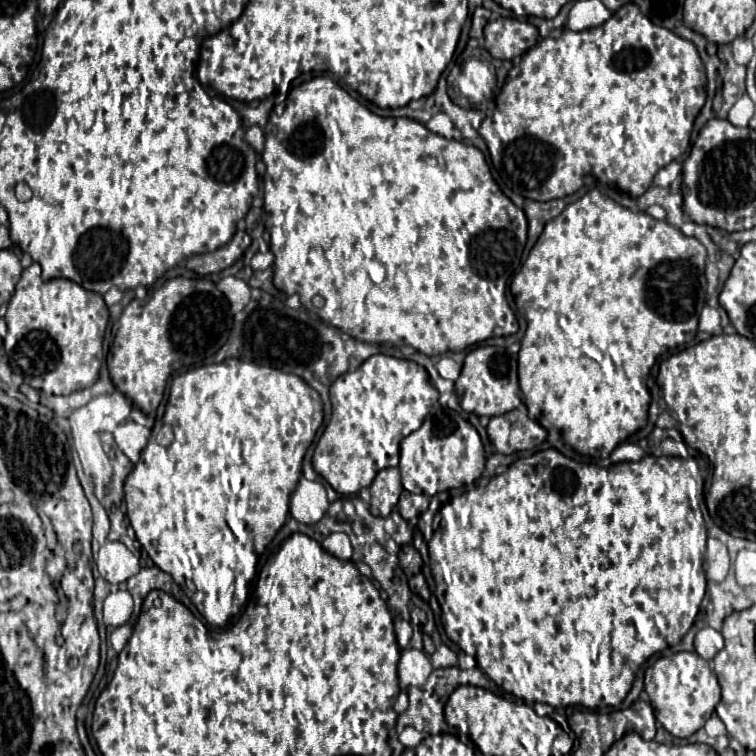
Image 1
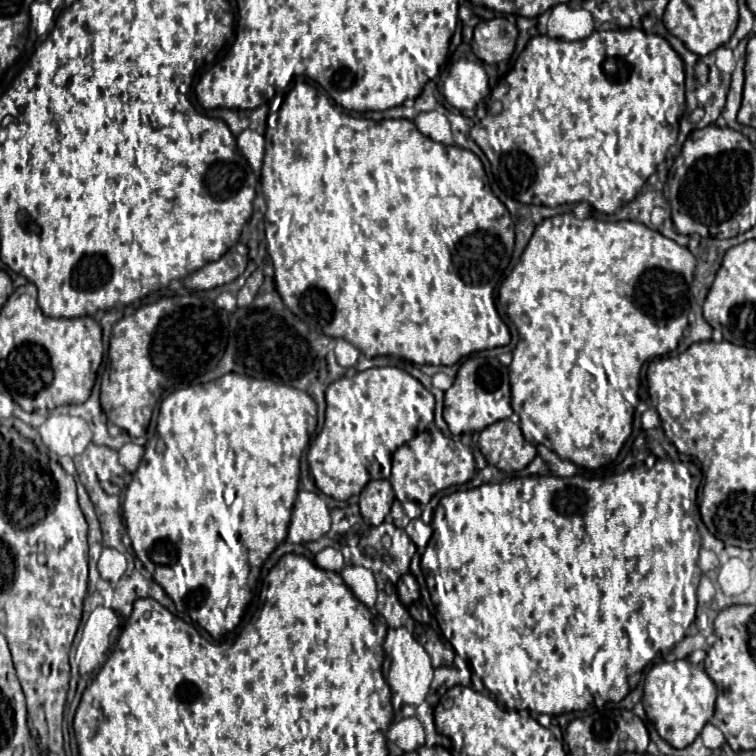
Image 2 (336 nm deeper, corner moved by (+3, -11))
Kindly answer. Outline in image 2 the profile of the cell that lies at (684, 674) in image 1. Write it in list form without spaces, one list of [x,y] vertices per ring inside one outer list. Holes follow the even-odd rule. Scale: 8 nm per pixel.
[[[690,660],[662,662],[650,668],[644,682],[642,704],[646,717],[654,725],[658,734],[674,748],[686,748],[702,732],[704,724],[714,714],[716,686],[702,666],[690,664]]]

